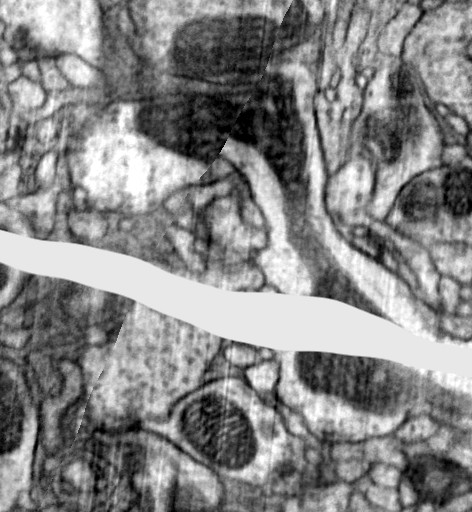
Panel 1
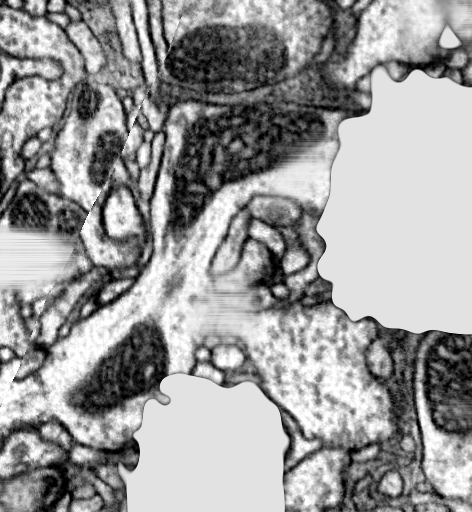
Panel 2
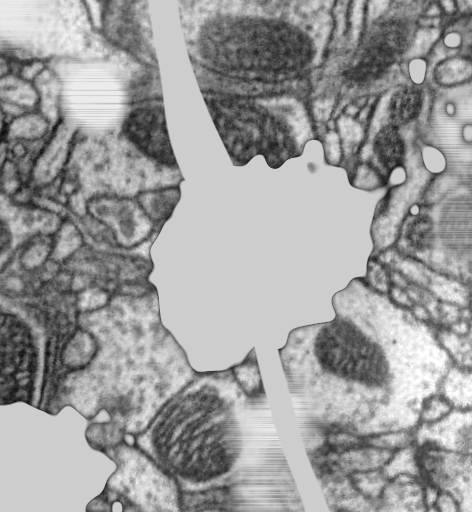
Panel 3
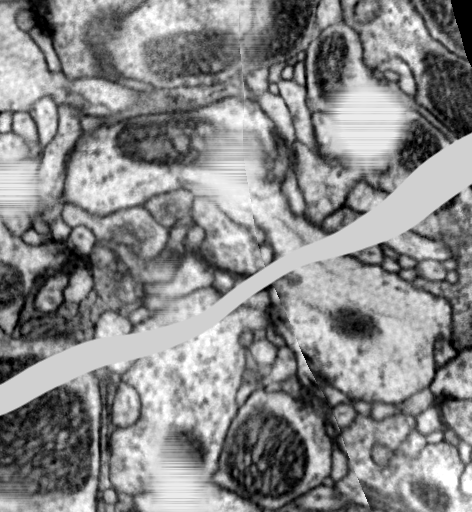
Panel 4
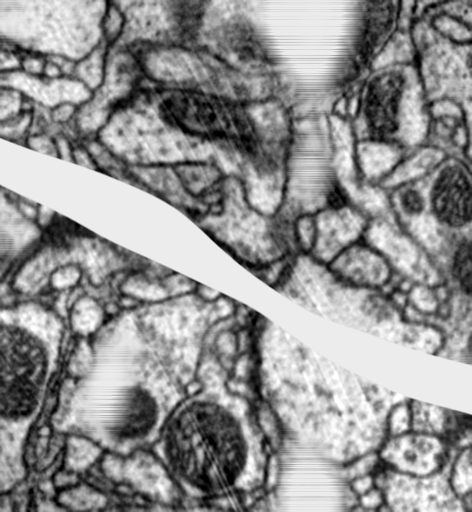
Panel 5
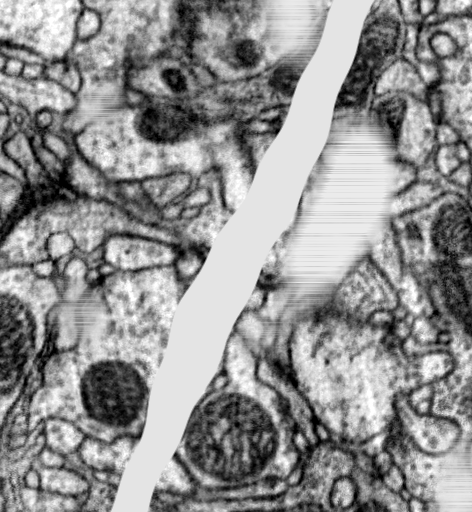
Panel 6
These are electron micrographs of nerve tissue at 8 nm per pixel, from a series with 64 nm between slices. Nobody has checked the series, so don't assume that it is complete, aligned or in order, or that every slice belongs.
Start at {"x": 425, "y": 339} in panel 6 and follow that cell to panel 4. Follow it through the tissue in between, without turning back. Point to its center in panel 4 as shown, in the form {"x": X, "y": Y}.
{"x": 431, "y": 269}

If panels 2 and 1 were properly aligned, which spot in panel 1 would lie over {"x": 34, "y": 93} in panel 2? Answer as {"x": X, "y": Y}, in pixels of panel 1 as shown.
{"x": 454, "y": 73}

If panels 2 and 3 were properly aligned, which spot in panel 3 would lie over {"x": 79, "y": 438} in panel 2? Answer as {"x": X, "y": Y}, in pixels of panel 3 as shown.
{"x": 410, "y": 422}

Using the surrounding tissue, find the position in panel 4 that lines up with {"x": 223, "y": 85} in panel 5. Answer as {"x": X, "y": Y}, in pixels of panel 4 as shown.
{"x": 174, "y": 106}

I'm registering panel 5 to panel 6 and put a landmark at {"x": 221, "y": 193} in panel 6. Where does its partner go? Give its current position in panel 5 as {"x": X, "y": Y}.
{"x": 249, "y": 192}

